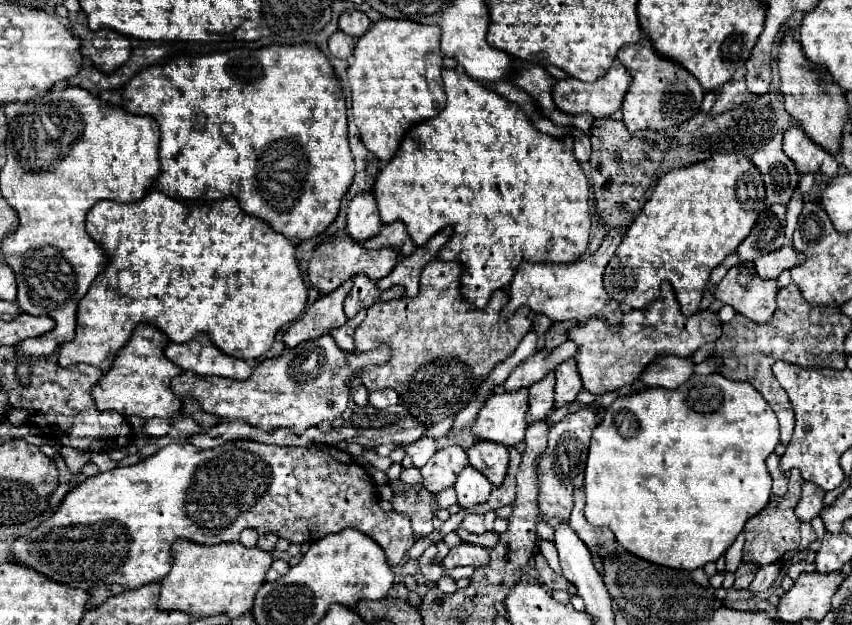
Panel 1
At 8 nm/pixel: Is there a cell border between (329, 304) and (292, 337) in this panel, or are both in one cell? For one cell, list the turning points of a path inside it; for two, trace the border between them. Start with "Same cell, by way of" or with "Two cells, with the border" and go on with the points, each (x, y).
Same cell, by way of (308, 320)

